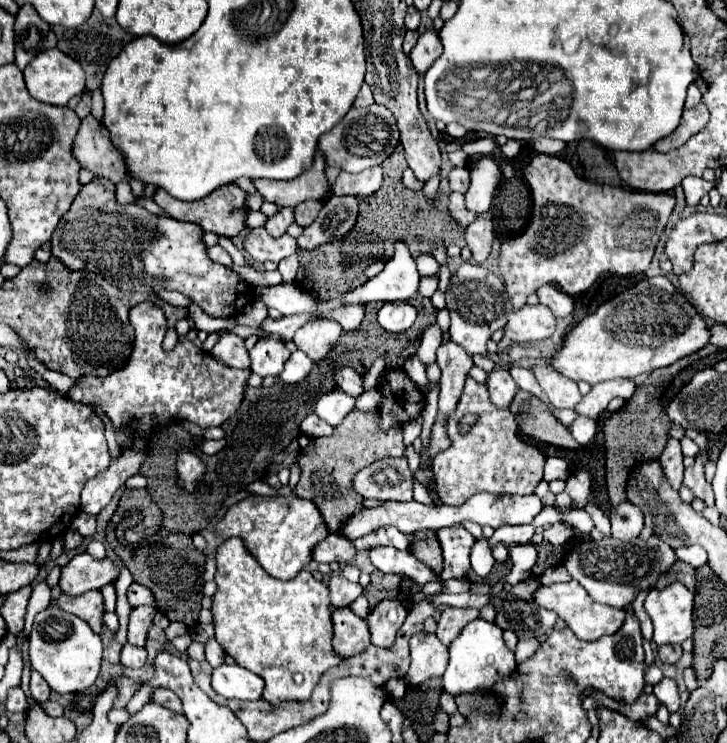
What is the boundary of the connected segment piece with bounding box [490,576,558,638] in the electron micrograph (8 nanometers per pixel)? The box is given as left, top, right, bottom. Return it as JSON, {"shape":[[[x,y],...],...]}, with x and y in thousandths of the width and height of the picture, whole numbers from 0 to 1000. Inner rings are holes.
{"shape":[[[726,775],[715,786],[704,789],[702,797],[688,794],[674,805],[674,813],[682,821],[682,840],[691,848],[704,848],[713,859],[746,859],[751,848],[765,840],[768,829],[735,810],[740,789],[743,781]]]}

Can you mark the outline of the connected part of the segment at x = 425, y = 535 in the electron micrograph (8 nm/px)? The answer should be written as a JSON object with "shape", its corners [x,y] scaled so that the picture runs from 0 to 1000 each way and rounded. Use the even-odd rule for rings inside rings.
{"shape":[[[580,713],[569,719],[567,743],[580,754],[586,762],[597,764],[597,770],[608,770],[608,738],[600,724],[600,713]]]}

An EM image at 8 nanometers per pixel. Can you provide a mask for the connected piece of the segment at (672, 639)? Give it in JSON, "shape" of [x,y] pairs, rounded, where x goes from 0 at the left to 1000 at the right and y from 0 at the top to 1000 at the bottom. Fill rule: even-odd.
{"shape":[[[922,786],[913,794],[897,791],[886,810],[889,826],[900,840],[900,864],[913,867],[938,867],[952,859],[955,837],[955,799],[941,786]]]}

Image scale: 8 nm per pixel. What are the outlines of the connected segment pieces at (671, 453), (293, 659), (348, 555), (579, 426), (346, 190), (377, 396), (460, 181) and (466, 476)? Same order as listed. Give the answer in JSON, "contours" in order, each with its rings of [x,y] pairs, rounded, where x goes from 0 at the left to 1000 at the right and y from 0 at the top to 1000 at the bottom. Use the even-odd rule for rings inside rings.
{"contours":[[[[922,590],[911,614],[908,614],[908,622],[911,622],[911,630],[913,630],[913,638],[916,643],[922,646],[924,657],[935,657],[938,651],[938,638],[941,638],[941,611],[935,606],[935,595],[930,590]]],[[[314,724],[308,732],[300,735],[294,751],[297,751],[294,783],[300,794],[292,802],[292,829],[294,829],[297,861],[333,899],[363,913],[366,926],[360,939],[369,942],[371,948],[385,948],[388,942],[426,939],[443,907],[470,891],[470,886],[457,872],[457,832],[454,832],[457,821],[451,810],[451,789],[446,783],[437,783],[424,767],[415,767],[399,783],[374,778],[358,764],[349,748],[338,740],[333,724]],[[407,904],[418,907],[418,923],[407,923],[407,918],[402,915]]],[[[454,719],[448,727],[443,727],[432,738],[432,754],[435,756],[448,756],[448,759],[457,759],[457,756],[484,759],[490,754],[490,738],[473,721]]],[[[795,563],[784,573],[784,581],[787,581],[787,587],[792,590],[795,598],[809,598],[820,584],[820,568],[814,563]]],[[[512,223],[492,234],[468,231],[465,242],[457,250],[459,261],[487,261],[487,264],[509,264],[525,250],[525,226]]],[[[509,522],[509,525],[503,525],[498,533],[492,533],[490,549],[492,549],[492,552],[514,552],[514,549],[520,549],[523,538],[525,538],[523,525],[520,525],[520,522]]],[[[624,226],[619,231],[619,253],[624,258],[641,258],[646,248],[646,234],[644,234],[644,226]]],[[[644,506],[635,538],[630,541],[630,555],[619,560],[616,571],[622,598],[613,608],[605,608],[597,616],[605,673],[616,681],[635,681],[646,668],[663,659],[680,665],[735,665],[735,657],[747,646],[751,615],[735,600],[724,598],[713,584],[715,579],[707,560],[699,552],[680,549],[671,536],[671,522]],[[638,557],[655,557],[657,565],[641,584],[633,584],[633,563]]]]}

